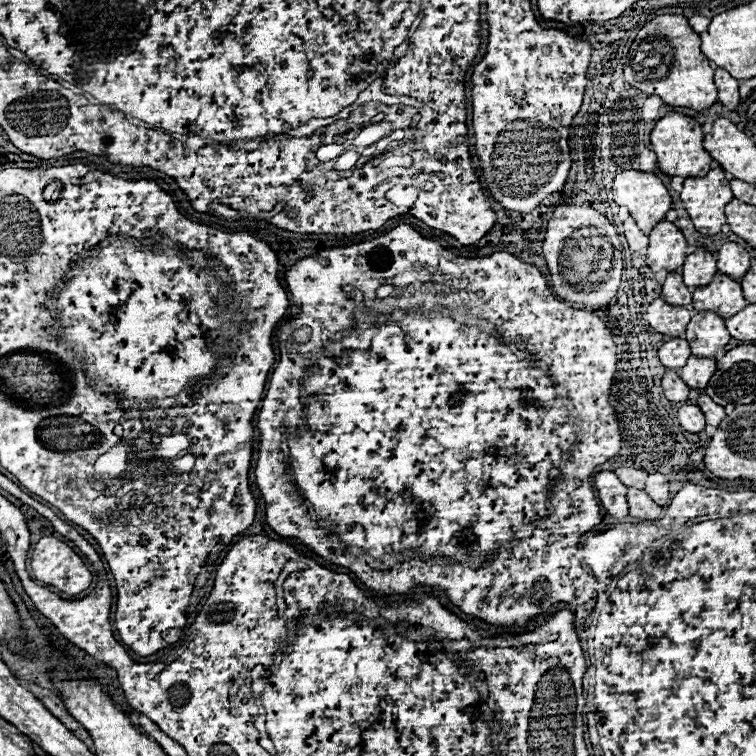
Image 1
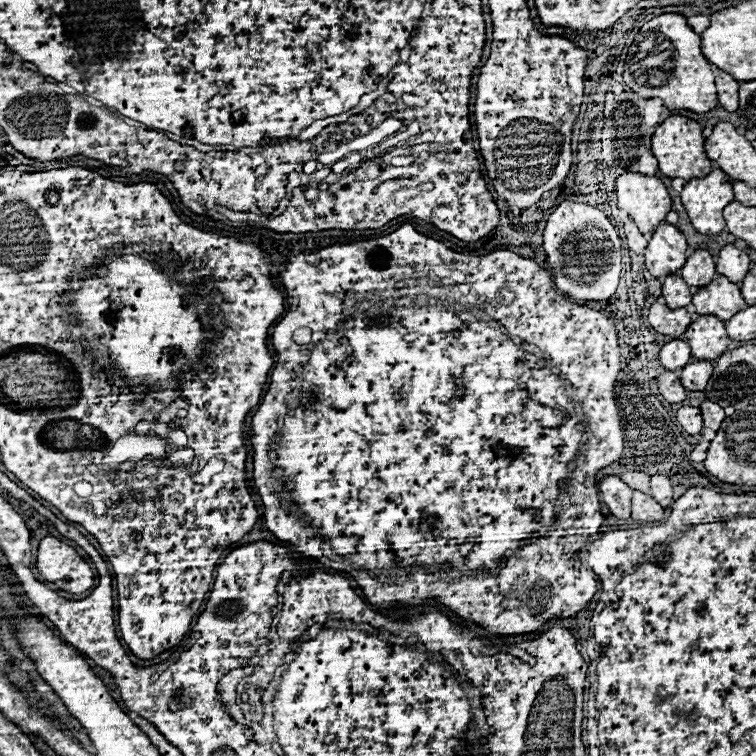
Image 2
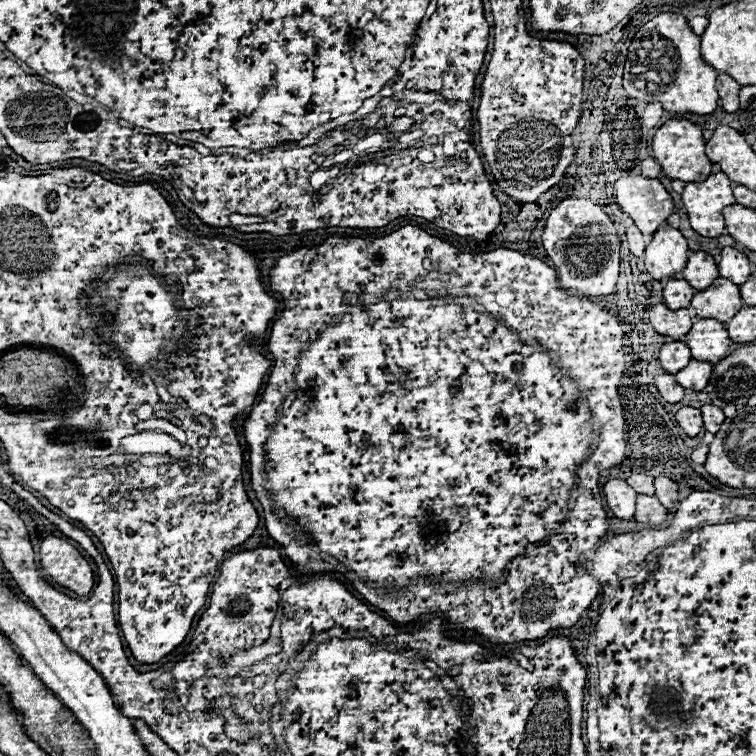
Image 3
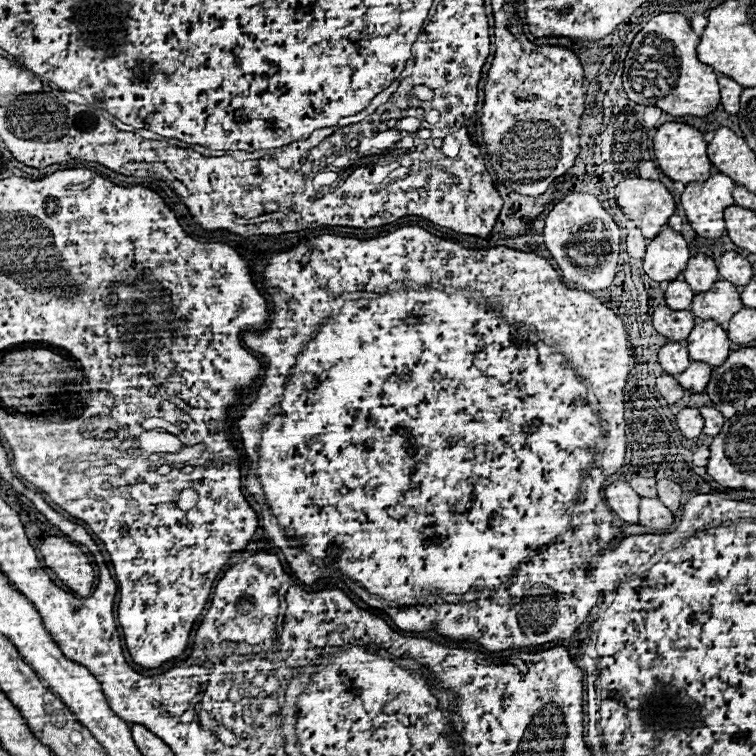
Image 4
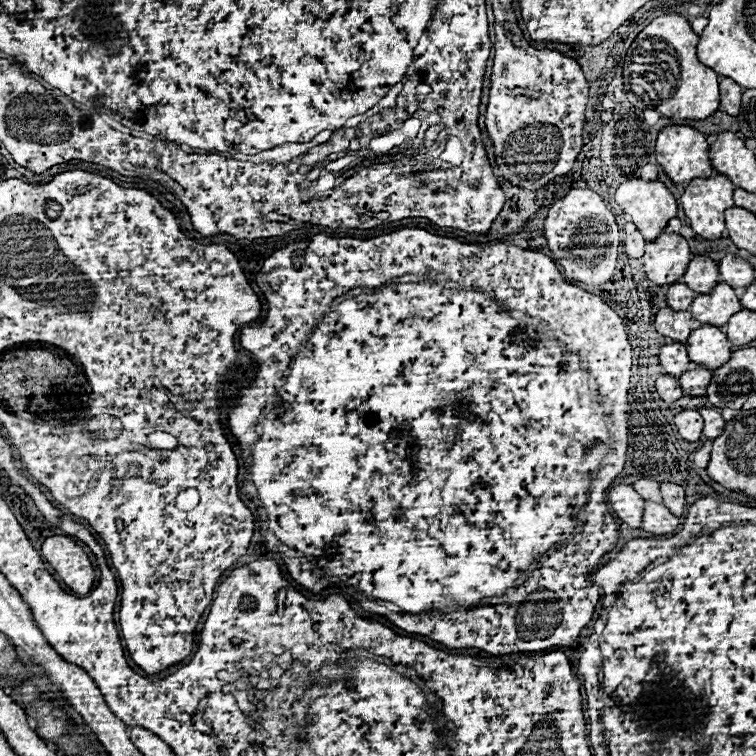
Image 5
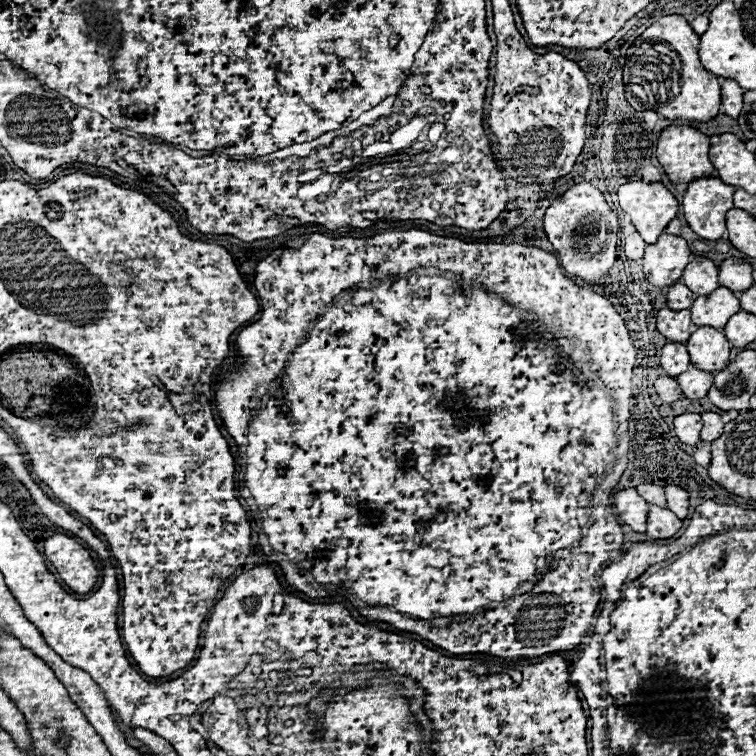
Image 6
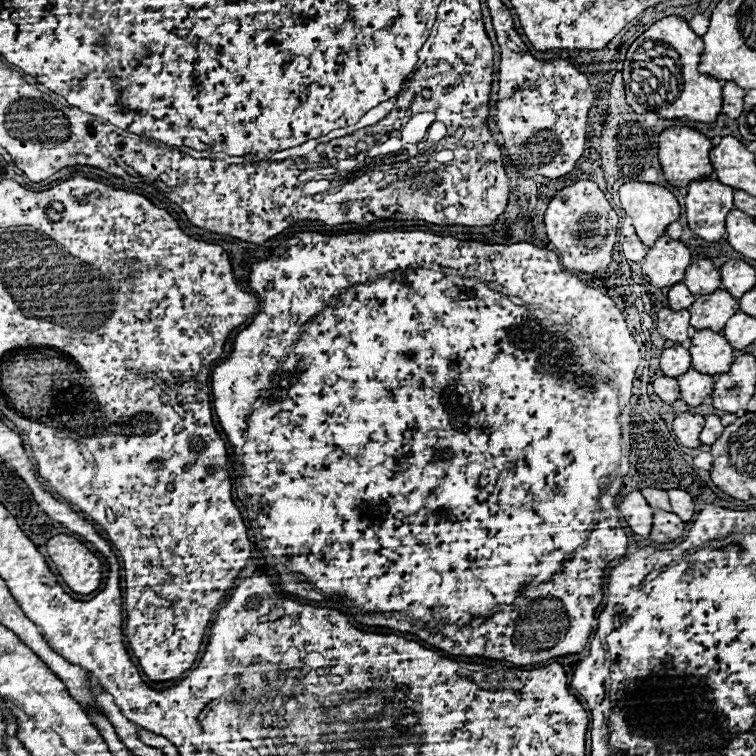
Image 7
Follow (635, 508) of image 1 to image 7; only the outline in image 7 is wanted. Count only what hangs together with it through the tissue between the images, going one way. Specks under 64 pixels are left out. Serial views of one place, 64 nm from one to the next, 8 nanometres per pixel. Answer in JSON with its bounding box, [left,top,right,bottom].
[650,510,686,542]

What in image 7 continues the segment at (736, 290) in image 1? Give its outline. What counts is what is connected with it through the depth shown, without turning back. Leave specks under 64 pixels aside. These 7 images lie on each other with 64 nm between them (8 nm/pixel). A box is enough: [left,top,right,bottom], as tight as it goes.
[690,290,740,332]

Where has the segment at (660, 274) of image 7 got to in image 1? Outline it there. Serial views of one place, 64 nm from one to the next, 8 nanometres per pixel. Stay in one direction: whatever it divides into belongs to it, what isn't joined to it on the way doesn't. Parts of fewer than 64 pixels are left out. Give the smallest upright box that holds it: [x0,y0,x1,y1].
[646,222,686,272]

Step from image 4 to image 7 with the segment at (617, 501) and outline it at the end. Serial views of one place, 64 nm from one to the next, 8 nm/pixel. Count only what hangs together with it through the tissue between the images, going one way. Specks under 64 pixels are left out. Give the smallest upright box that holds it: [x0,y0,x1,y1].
[618,490,654,538]

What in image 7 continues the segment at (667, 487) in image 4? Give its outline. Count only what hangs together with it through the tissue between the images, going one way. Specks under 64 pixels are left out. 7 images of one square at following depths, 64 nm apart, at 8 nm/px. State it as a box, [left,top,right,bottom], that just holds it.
[668,488,694,522]

